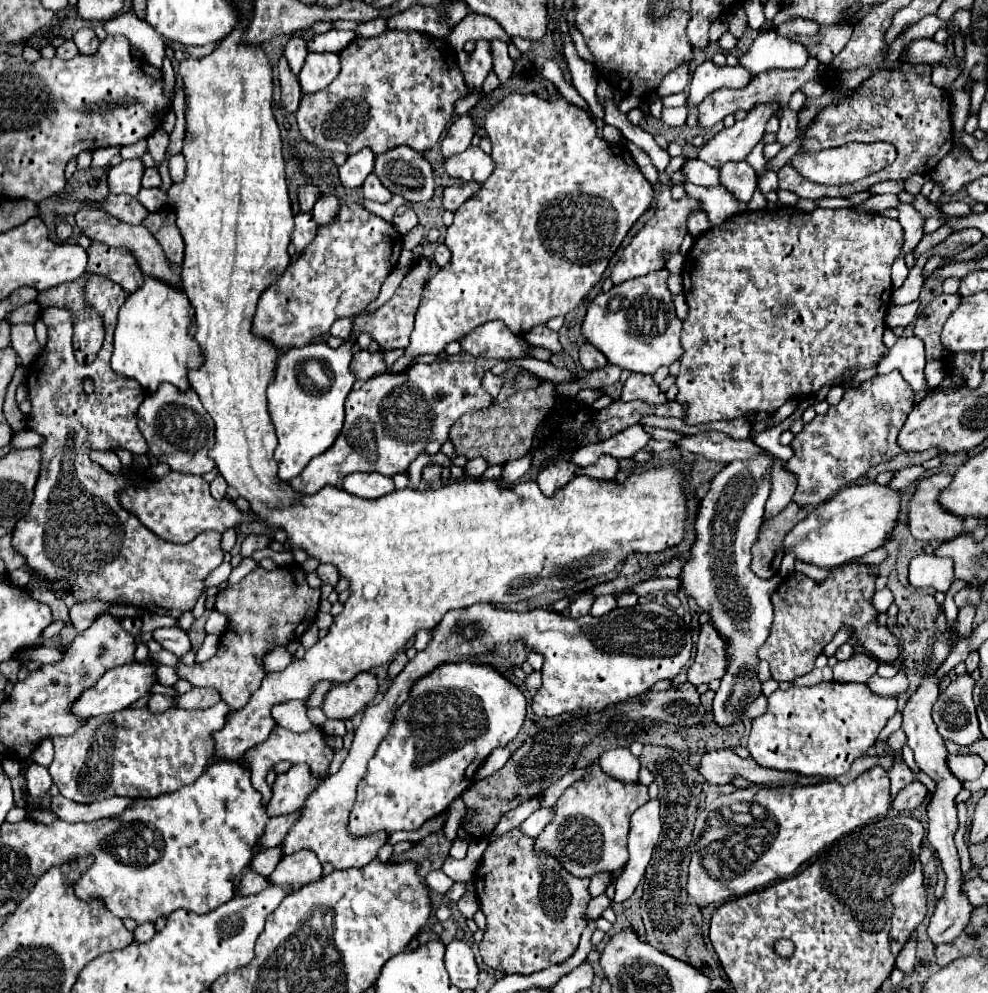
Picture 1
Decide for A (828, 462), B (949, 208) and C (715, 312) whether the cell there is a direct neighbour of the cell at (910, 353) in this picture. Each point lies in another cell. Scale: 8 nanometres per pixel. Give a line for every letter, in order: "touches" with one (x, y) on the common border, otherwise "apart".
A: touches (900, 376)
B: apart
C: touches (881, 358)

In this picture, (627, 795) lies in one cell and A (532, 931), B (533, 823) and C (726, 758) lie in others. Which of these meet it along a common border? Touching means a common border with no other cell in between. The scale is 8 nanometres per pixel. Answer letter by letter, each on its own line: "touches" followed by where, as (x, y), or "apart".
A: touches (557, 861)
B: touches (547, 824)
C: apart

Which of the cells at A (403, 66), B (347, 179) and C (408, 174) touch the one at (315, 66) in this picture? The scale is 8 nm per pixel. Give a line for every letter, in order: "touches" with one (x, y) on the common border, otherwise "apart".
A: touches (331, 82)
B: apart
C: apart

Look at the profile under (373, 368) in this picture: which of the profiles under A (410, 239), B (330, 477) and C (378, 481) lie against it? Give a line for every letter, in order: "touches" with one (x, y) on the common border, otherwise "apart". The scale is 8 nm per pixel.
A: apart
B: touches (372, 376)
C: apart

